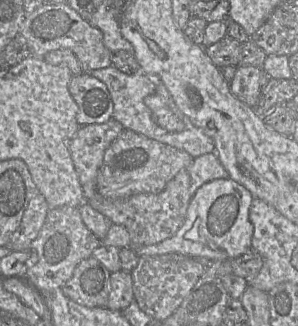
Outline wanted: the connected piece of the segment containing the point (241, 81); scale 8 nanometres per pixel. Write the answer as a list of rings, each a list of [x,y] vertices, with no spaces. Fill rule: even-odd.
[[[237,66],[235,76],[230,83],[230,90],[241,102],[249,107],[255,107],[269,79],[263,68]]]

